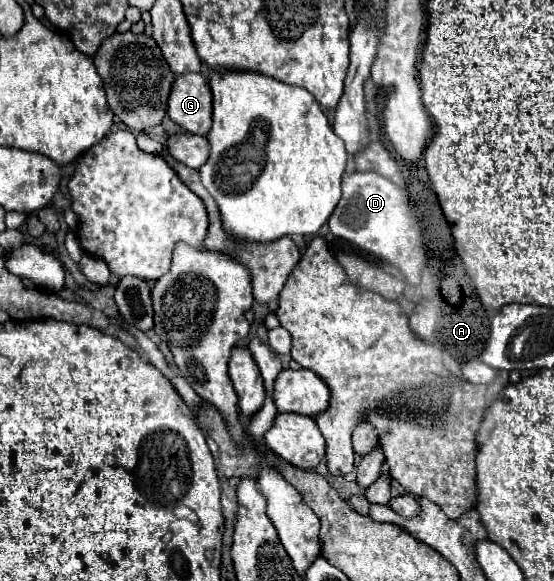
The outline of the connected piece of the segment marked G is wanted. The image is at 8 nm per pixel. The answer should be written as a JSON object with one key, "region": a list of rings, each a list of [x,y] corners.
{"region":[[[201,72],[175,76],[167,100],[169,118],[191,134],[205,136],[211,126],[211,88]]]}

